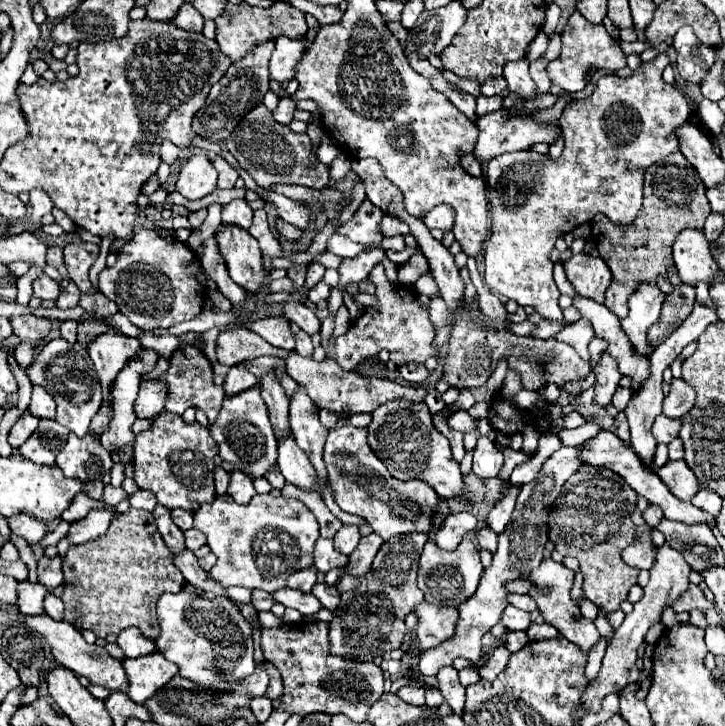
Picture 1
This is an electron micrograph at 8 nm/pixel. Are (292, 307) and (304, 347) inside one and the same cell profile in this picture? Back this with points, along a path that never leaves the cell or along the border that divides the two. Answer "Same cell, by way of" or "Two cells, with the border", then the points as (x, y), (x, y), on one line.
Two cells, with the border (290, 322), (295, 322), (296, 326), (299, 326), (301, 329), (303, 329), (303, 331), (306, 331), (311, 336)

